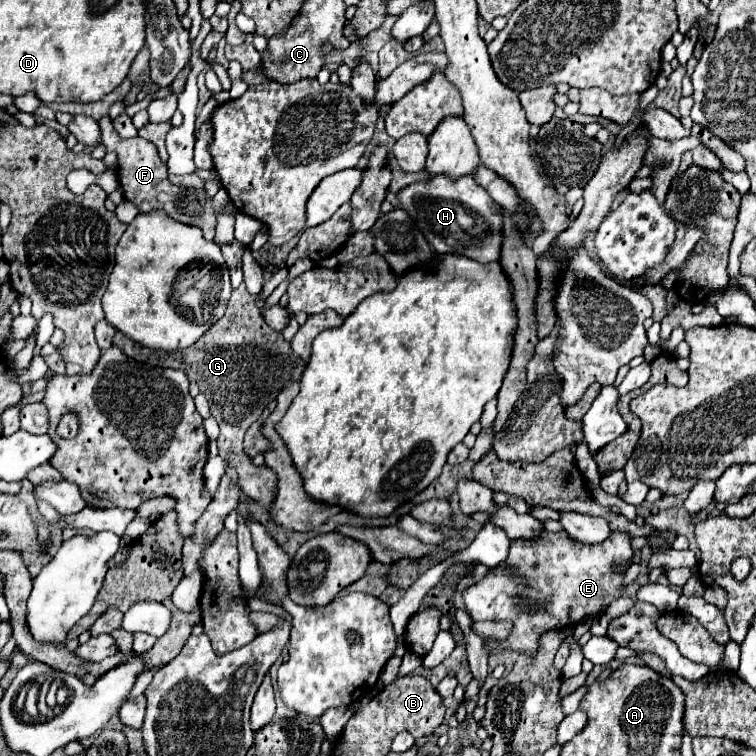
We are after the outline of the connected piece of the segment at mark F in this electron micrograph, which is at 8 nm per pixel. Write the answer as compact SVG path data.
M101 118L99 122L101 126L101 140L105 144L105 148L113 150L119 154L119 184L125 192L125 198L131 200L133 204L137 204L137 208L141 212L151 212L155 208L165 210L173 220L183 222L183 224L191 224L203 230L205 240L213 240L215 238L215 212L213 212L213 204L211 198L205 194L203 188L181 188L175 186L167 180L167 166L165 162L159 158L157 148L153 144L149 144L143 138L131 138L131 140L123 140L119 138L119 134L115 132L113 124L109 122L109 118Z

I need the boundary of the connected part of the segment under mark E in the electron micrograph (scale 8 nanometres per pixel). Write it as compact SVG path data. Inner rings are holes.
M543 532L541 540L525 544L525 540L511 542L509 564L521 572L529 586L509 580L505 572L489 570L489 574L475 586L463 592L467 612L475 620L513 620L513 632L505 640L505 648L519 652L537 652L539 636L547 630L559 630L573 626L587 616L601 614L613 600L629 596L635 600L637 582L621 588L623 574L613 570L613 564L629 564L633 550L629 536L613 532L613 536L601 544L577 544L567 532Z

